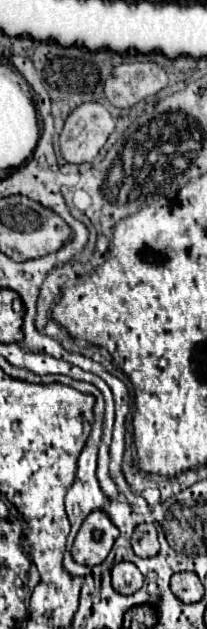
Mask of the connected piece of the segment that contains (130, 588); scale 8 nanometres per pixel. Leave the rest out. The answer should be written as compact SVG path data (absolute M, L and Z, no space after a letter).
M122 561L112 567L112 587L120 595L132 595L144 585L144 577L134 563Z

